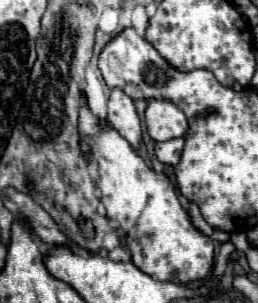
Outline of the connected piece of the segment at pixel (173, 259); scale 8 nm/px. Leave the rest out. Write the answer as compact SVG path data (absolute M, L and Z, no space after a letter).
M82 102L80 108L80 132L82 150L98 160L98 188L102 192L100 200L106 206L106 216L128 232L128 248L136 268L162 282L192 284L204 280L214 266L214 244L192 226L172 182L164 174L150 170L110 124L102 126L92 116L86 102Z

